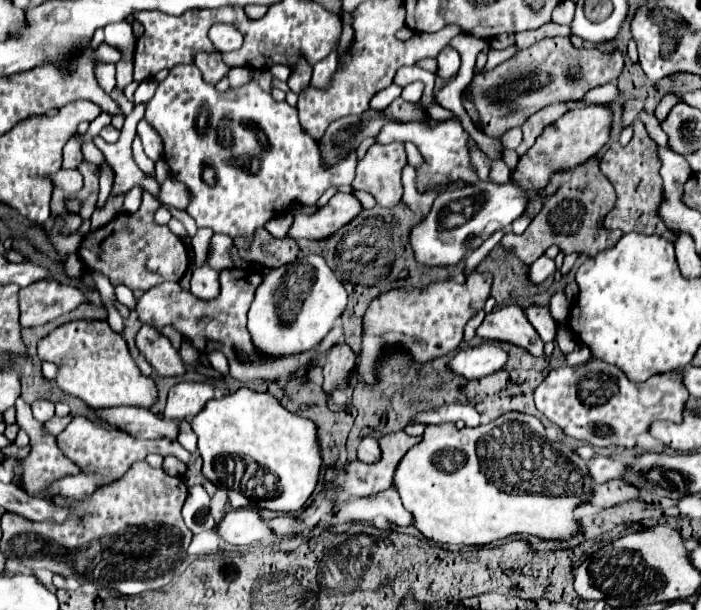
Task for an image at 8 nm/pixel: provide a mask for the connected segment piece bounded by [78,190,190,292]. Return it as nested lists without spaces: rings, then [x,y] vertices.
[[[142,190],[142,204],[136,212],[120,212],[106,226],[90,232],[78,250],[80,260],[92,272],[100,272],[114,286],[122,284],[130,290],[150,290],[162,282],[178,282],[190,266],[188,248],[182,244],[182,238],[170,232],[168,226],[158,226],[154,222],[154,212],[160,208],[158,200]]]

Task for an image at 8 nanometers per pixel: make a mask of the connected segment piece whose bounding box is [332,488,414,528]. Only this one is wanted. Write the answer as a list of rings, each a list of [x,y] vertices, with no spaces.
[[[394,488],[374,494],[374,496],[366,496],[366,498],[354,498],[346,504],[342,504],[340,512],[334,516],[332,524],[338,522],[346,522],[346,520],[374,520],[374,518],[386,518],[390,524],[396,526],[414,526],[414,516],[410,516],[410,512],[406,512],[406,508],[402,508],[402,500],[398,496],[398,492],[394,492]]]

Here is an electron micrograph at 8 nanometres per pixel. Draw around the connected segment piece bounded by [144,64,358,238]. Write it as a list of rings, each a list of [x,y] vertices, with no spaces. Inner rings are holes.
[[[194,64],[174,66],[164,82],[158,84],[154,98],[148,102],[144,120],[160,134],[164,142],[164,160],[170,166],[170,174],[186,184],[190,190],[190,202],[186,212],[196,220],[198,228],[212,228],[214,232],[236,236],[254,236],[258,228],[264,228],[270,218],[288,212],[292,206],[312,206],[318,198],[336,182],[336,186],[350,184],[354,180],[356,154],[350,154],[336,164],[336,174],[322,166],[318,142],[314,142],[298,122],[298,110],[288,102],[276,102],[264,92],[258,82],[250,82],[242,88],[216,92],[212,84],[202,80],[202,72]]]

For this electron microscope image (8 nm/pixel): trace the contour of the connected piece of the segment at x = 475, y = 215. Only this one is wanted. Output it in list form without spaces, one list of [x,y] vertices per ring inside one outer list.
[[[554,172],[554,176],[550,176],[550,184],[538,190],[522,188],[512,182],[504,182],[504,184],[478,182],[462,190],[444,192],[442,196],[436,198],[432,212],[418,226],[414,226],[410,234],[410,244],[416,252],[416,260],[428,266],[458,264],[464,256],[472,254],[470,250],[476,250],[496,230],[502,230],[510,226],[516,218],[520,218],[532,200],[546,200],[554,196],[564,184],[566,174],[568,172]]]

